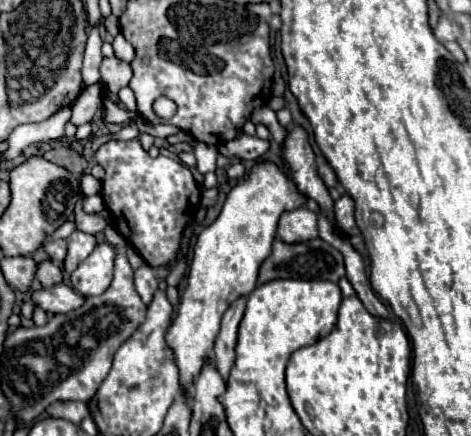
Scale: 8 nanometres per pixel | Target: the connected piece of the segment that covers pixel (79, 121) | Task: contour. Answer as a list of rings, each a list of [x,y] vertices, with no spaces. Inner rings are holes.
[[[95,83],[91,85],[89,89],[85,89],[85,93],[73,103],[73,115],[71,115],[71,123],[75,127],[83,125],[83,123],[89,123],[95,115],[95,111],[99,109],[101,105],[101,99],[103,99],[103,89],[101,89],[101,83]]]

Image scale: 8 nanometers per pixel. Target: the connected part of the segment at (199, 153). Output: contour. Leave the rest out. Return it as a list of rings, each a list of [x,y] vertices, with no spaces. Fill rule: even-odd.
[[[197,143],[197,147],[195,147],[193,153],[195,153],[195,157],[197,157],[197,171],[199,171],[199,173],[215,171],[217,147],[207,145],[207,143]]]

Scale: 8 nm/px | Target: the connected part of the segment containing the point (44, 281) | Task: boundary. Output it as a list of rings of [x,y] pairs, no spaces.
[[[41,261],[39,271],[37,271],[37,279],[39,279],[41,287],[45,287],[45,289],[49,289],[53,285],[59,285],[59,283],[63,283],[61,267],[53,265],[53,261]]]

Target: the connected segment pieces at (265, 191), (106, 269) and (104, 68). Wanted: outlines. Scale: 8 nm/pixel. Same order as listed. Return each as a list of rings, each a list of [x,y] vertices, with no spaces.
[[[261,163],[229,191],[219,217],[199,233],[187,275],[187,287],[179,297],[177,315],[165,335],[167,347],[179,369],[181,389],[191,391],[197,373],[201,373],[205,357],[213,351],[225,309],[229,309],[237,297],[247,297],[257,287],[257,271],[263,259],[271,253],[281,213],[303,203],[305,197],[277,165]]]
[[[105,241],[99,243],[95,247],[95,251],[85,261],[81,261],[81,265],[77,265],[77,269],[71,273],[73,289],[85,297],[101,295],[113,279],[115,257],[117,257],[117,253],[115,253],[113,245],[109,245]]]
[[[117,57],[103,59],[101,63],[101,83],[111,95],[117,95],[119,89],[127,87],[131,81],[131,75],[133,75],[131,65],[125,61],[119,61]]]

